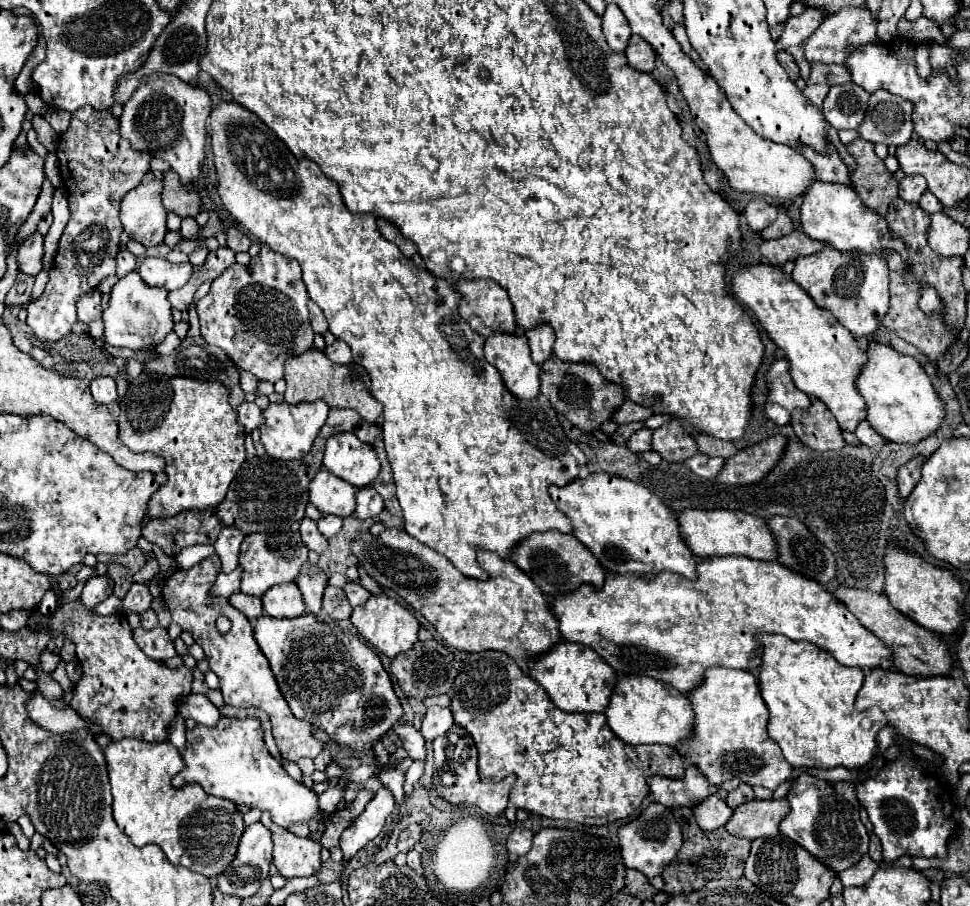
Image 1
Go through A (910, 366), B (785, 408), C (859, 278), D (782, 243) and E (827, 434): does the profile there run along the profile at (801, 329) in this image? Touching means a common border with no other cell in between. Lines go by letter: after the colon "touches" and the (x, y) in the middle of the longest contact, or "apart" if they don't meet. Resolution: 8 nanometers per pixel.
A: touches (856, 389)
B: touches (792, 379)
C: touches (816, 302)
D: touches (771, 264)
E: touches (828, 410)

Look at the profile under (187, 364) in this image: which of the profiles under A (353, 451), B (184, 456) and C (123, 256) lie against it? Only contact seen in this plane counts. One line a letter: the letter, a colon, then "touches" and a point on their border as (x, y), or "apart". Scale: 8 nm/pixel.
A: apart
B: touches (196, 379)
C: apart

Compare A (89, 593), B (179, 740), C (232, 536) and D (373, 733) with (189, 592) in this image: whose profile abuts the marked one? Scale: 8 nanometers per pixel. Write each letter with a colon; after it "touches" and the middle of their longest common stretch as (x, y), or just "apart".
A: apart
B: apart
C: touches (219, 559)
D: touches (276, 680)

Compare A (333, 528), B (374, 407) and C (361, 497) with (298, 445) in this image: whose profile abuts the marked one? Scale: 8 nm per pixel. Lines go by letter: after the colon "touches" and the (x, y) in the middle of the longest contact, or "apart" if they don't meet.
A: apart
B: touches (309, 401)
C: apart

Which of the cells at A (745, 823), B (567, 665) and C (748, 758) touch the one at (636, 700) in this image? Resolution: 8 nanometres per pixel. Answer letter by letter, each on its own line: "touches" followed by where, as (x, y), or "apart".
A: apart
B: touches (610, 693)
C: touches (692, 721)

